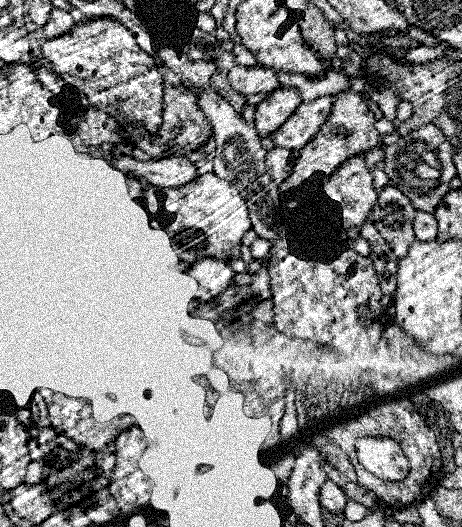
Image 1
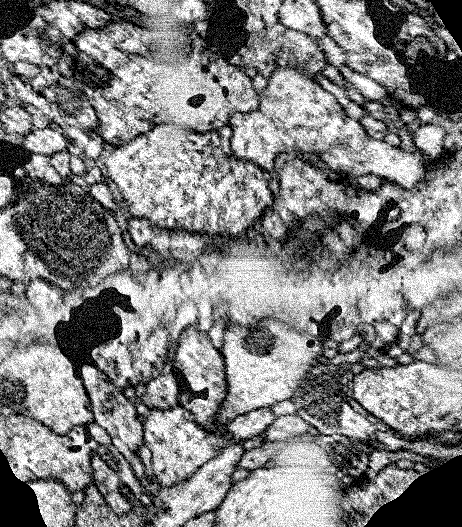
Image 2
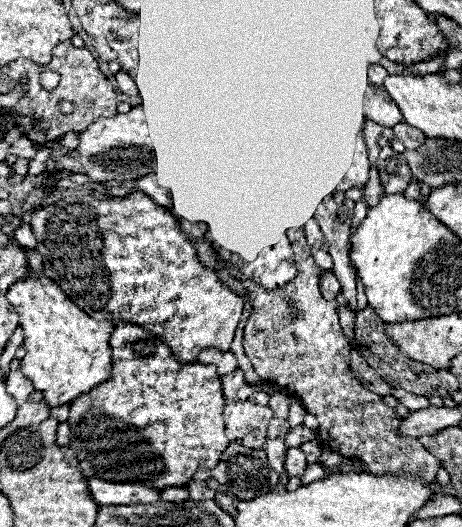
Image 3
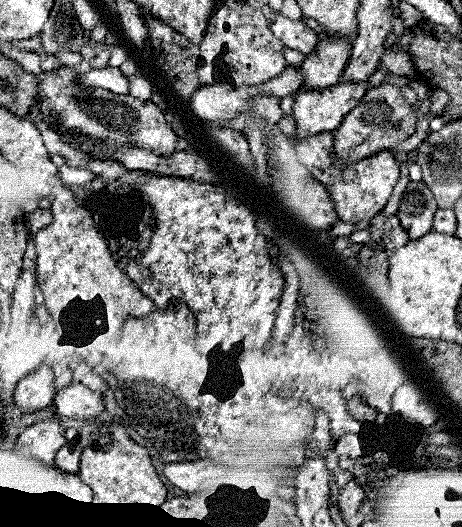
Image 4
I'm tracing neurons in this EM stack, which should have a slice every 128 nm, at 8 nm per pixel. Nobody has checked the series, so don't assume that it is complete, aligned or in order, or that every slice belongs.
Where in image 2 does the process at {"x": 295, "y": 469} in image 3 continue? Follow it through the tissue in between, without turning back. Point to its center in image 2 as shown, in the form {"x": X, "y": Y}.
{"x": 14, "y": 120}

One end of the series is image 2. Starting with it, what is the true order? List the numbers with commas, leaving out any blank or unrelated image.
2, 1, 4, 3

